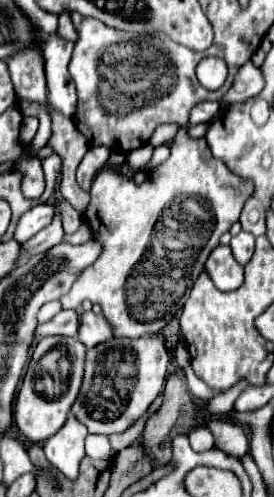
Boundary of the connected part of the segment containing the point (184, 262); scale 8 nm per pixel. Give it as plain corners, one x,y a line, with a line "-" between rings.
188,127
178,129
170,145
168,161
152,171
142,185
134,185
134,181
128,181
128,177
114,167
100,169
90,189
90,205
84,213
84,219
94,237
102,243
104,251
94,265
80,273
72,289
62,295
62,309
75,309
84,299
88,299
102,307
102,315
110,323
114,337
136,339
158,333
186,303
194,283
194,267
200,267
200,271
204,269
204,261
218,245
220,235
230,231
232,223
236,223
244,201
250,197
250,191
252,185
242,183
242,179
232,175
220,159
214,159
206,139
192,139
188,135

